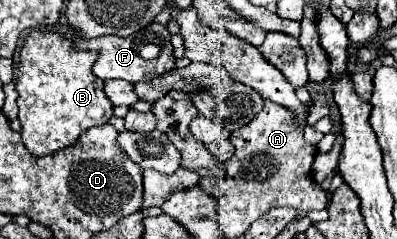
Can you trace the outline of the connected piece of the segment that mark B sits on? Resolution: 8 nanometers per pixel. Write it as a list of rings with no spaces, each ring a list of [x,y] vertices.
[[[31,31],[27,35],[19,57],[17,105],[21,137],[31,155],[43,157],[71,147],[87,129],[105,125],[113,117],[113,105],[103,93],[103,81],[91,71],[95,59],[95,51],[75,51],[73,43],[59,33]]]

